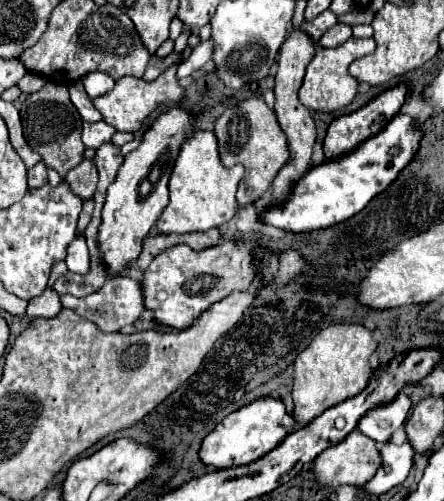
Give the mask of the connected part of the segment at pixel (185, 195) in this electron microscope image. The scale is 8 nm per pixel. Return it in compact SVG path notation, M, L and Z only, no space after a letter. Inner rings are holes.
M198 130L190 140L184 142L180 156L176 158L170 188L170 202L164 208L156 230L164 234L184 234L184 232L206 232L224 222L230 222L238 212L236 190L244 178L244 166L236 164L226 168L218 154L218 142L214 132Z

